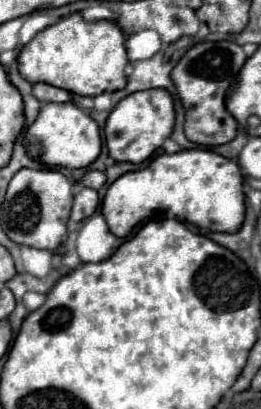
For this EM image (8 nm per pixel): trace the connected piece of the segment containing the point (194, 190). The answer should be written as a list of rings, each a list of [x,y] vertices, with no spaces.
[[[192,148],[176,154],[158,154],[146,168],[114,180],[102,200],[102,216],[114,236],[126,238],[152,212],[166,210],[182,222],[210,232],[236,232],[244,222],[244,192],[240,166],[212,150]]]

